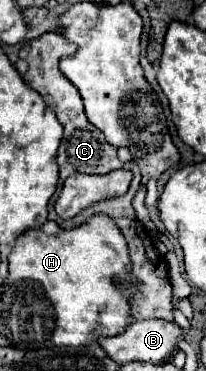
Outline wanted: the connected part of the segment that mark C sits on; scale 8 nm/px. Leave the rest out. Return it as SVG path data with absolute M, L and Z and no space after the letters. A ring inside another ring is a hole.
M46 32L40 38L26 42L20 50L20 58L26 60L30 66L30 70L24 76L24 82L42 96L46 106L56 114L56 118L64 126L62 146L58 148L60 178L68 178L70 174L76 174L76 172L110 172L126 166L124 162L118 160L116 148L104 140L104 134L88 122L80 92L72 82L68 82L66 76L62 76L62 70L58 68L58 62L64 56L72 56L76 50L78 46L68 42L60 32Z

